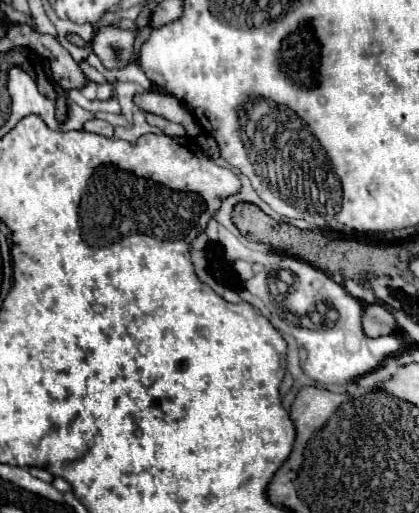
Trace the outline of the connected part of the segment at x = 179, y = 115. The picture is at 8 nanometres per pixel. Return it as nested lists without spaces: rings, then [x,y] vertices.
[[[148,91],[148,93],[142,93],[140,97],[144,97],[144,107],[148,113],[160,115],[174,123],[182,123],[190,137],[200,135],[202,129],[198,127],[198,123],[190,115],[190,111],[180,101],[176,101],[172,95],[162,93],[162,91]]]

